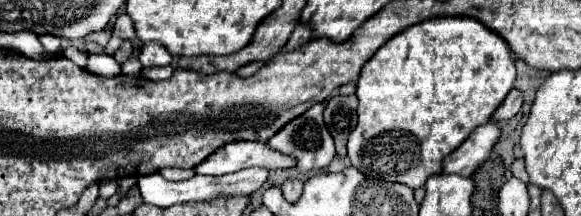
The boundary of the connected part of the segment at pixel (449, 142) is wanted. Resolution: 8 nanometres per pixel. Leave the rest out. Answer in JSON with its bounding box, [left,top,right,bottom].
[348,16,516,190]

